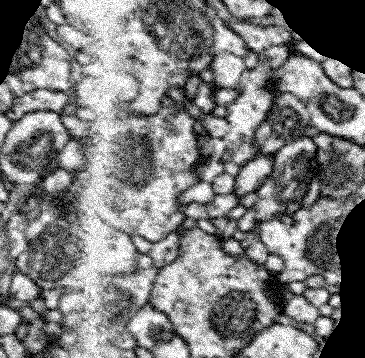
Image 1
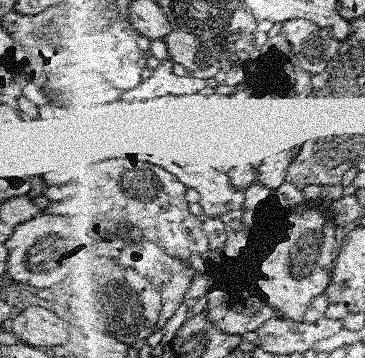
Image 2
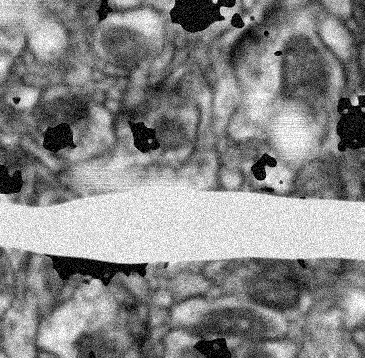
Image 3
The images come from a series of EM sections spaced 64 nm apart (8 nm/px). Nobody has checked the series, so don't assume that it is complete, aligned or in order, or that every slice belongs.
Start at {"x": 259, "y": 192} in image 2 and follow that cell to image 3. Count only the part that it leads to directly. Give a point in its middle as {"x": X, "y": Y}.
{"x": 161, "y": 297}

